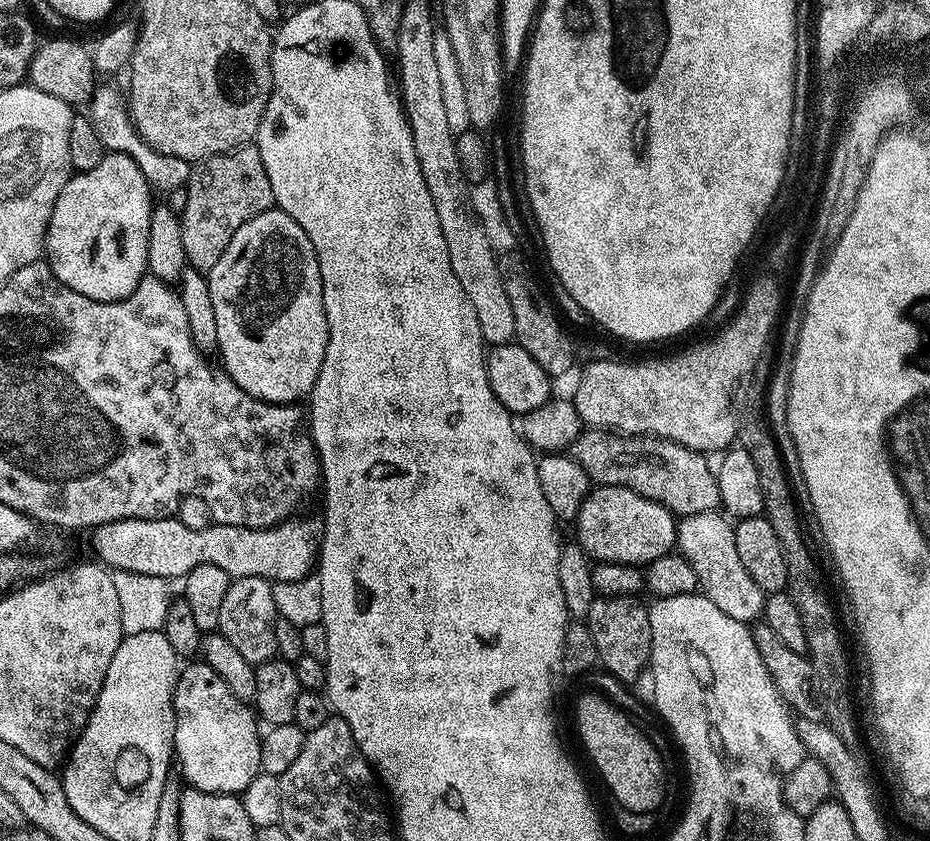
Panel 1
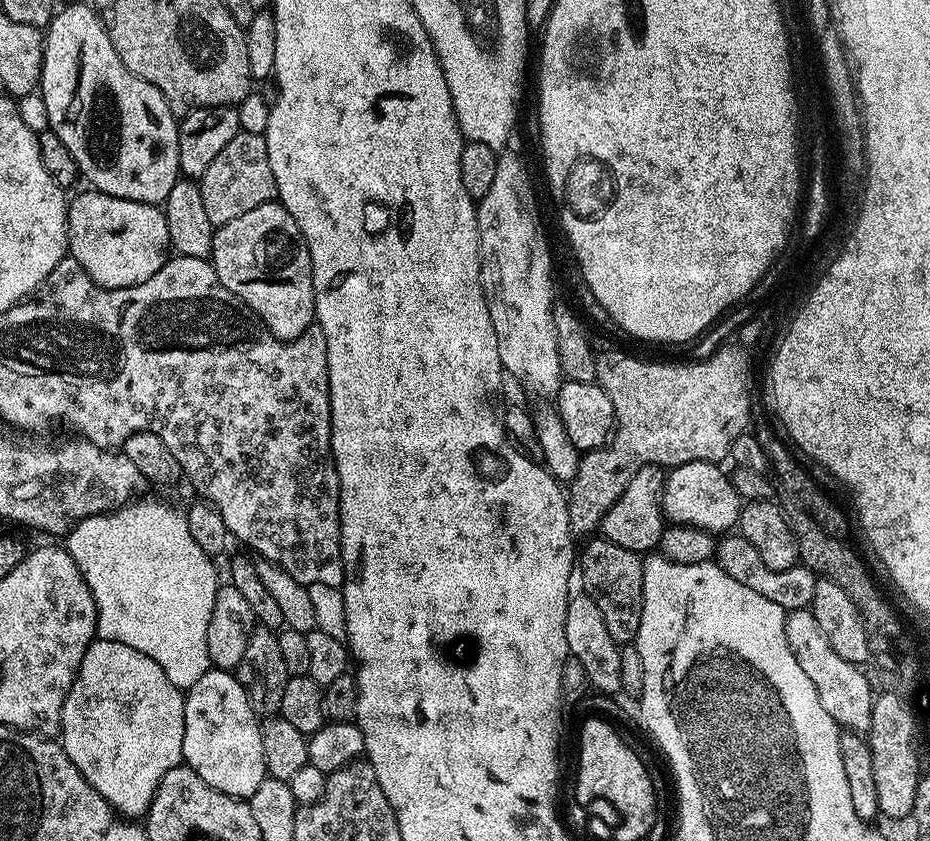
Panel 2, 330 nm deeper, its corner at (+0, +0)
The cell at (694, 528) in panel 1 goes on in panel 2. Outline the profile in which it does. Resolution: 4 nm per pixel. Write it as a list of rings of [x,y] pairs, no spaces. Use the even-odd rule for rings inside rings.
[[[811,607],[787,613],[784,625],[786,642],[794,658],[798,658],[798,666],[802,666],[806,678],[814,682],[814,690],[818,690],[818,698],[822,706],[826,706],[826,714],[830,714],[830,718],[834,718],[834,722],[840,725],[841,729],[851,730],[857,734],[867,733],[872,727],[873,681],[867,680],[857,665],[846,662],[846,658],[841,658],[834,650],[834,646],[826,642],[826,634],[822,634],[822,629],[818,627]]]

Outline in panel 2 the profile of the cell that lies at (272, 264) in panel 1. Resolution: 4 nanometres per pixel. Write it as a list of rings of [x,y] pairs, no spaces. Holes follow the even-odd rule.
[[[279,202],[263,204],[234,222],[226,222],[215,229],[212,237],[211,262],[222,286],[230,290],[280,340],[298,338],[316,319],[312,263],[308,243],[298,230],[298,222]]]

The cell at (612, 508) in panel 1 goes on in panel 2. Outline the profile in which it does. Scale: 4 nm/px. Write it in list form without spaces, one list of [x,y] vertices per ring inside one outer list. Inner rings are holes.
[[[703,460],[671,469],[665,475],[664,492],[660,495],[665,521],[704,528],[713,534],[731,533],[740,523],[742,501],[734,490],[731,475],[720,468],[723,467],[719,463]]]

